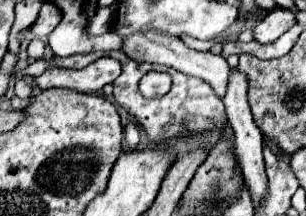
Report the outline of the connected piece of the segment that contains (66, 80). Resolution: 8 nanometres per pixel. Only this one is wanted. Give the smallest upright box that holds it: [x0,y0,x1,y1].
[33,58,119,94]

